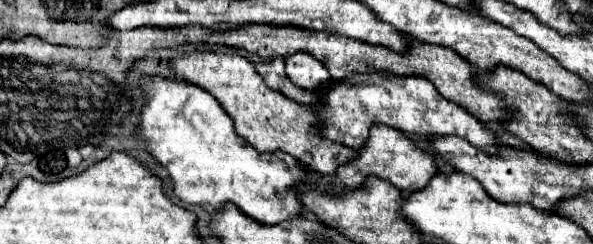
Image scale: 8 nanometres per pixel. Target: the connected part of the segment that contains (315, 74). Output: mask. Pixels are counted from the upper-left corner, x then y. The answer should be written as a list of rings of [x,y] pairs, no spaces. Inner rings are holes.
[[[298,52],[286,58],[286,76],[302,90],[316,92],[330,82],[330,74],[324,64],[306,52]]]

